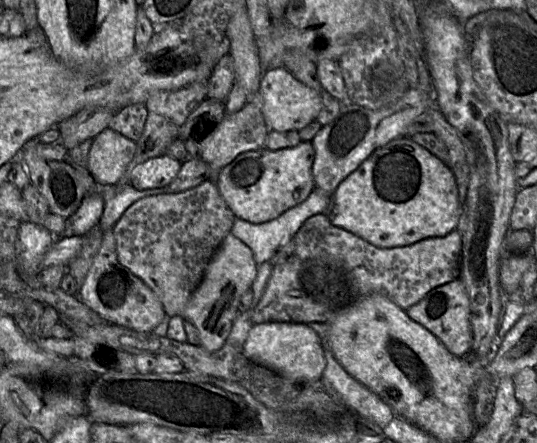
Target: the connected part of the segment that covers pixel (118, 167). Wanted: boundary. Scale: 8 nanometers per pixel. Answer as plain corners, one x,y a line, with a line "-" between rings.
107,128
93,139
87,168
97,183
117,185
135,152
134,141

